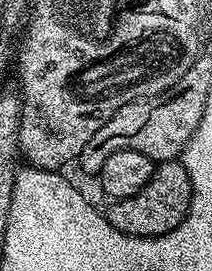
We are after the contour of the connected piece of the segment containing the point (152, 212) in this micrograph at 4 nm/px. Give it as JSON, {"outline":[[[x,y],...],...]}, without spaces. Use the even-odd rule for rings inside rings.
{"outline":[[[182,162],[160,163],[156,166],[153,177],[149,179],[149,185],[145,185],[141,193],[114,200],[110,204],[111,208],[106,208],[105,214],[113,229],[121,229],[121,233],[137,237],[157,237],[181,225],[191,204],[191,192],[189,173],[184,169]]]}

